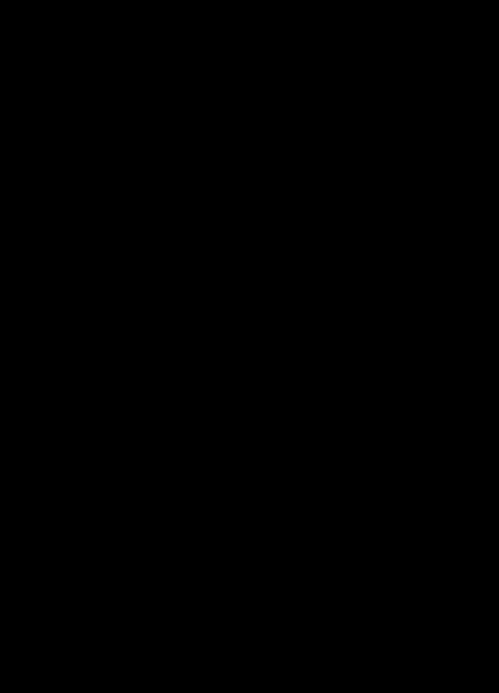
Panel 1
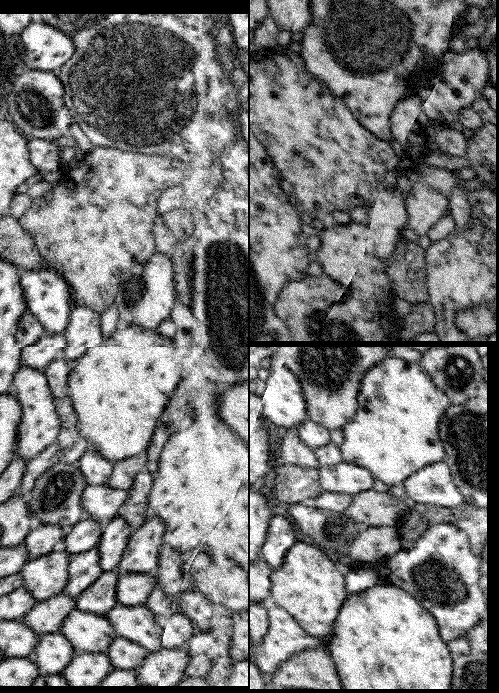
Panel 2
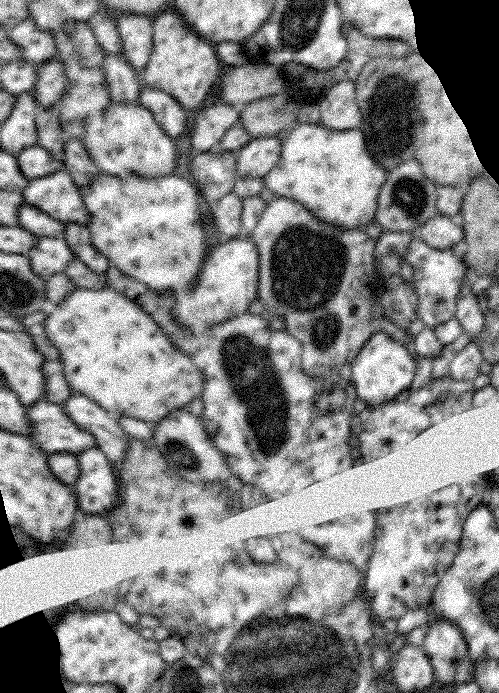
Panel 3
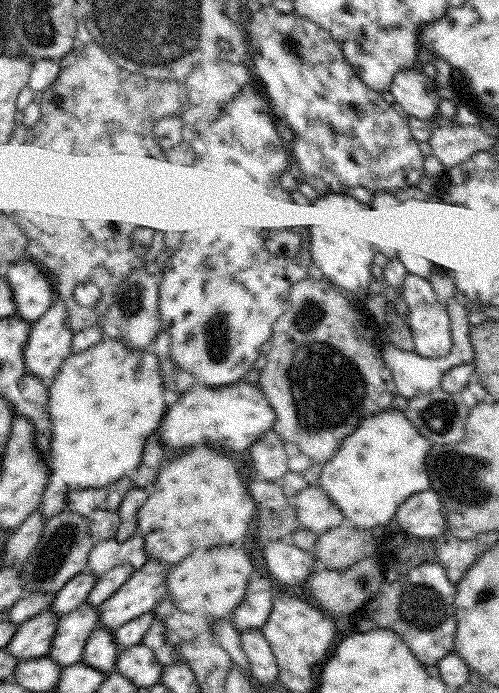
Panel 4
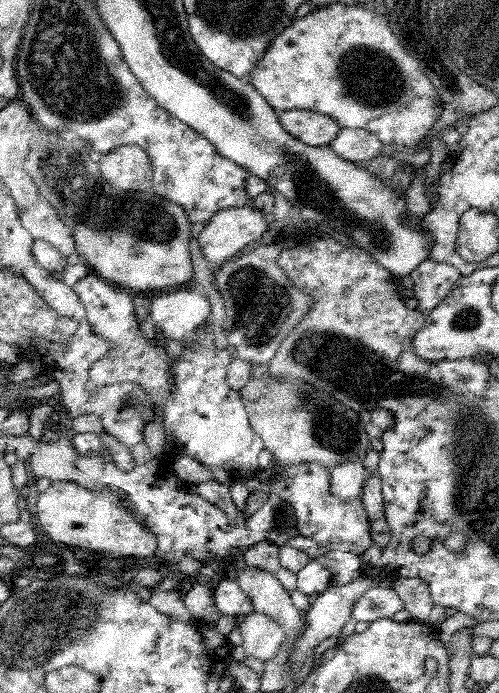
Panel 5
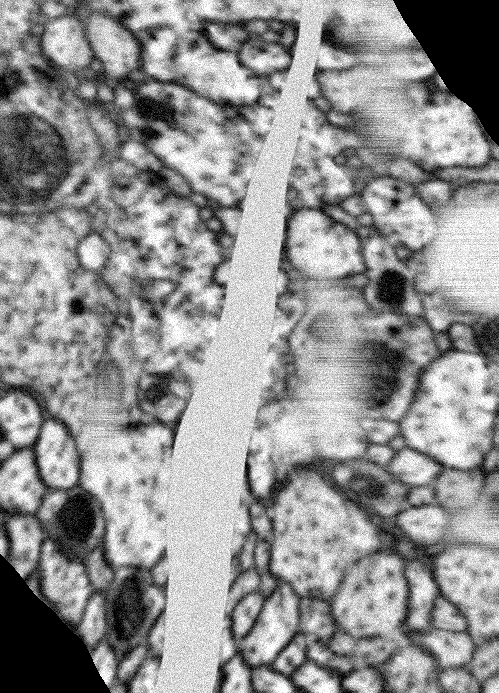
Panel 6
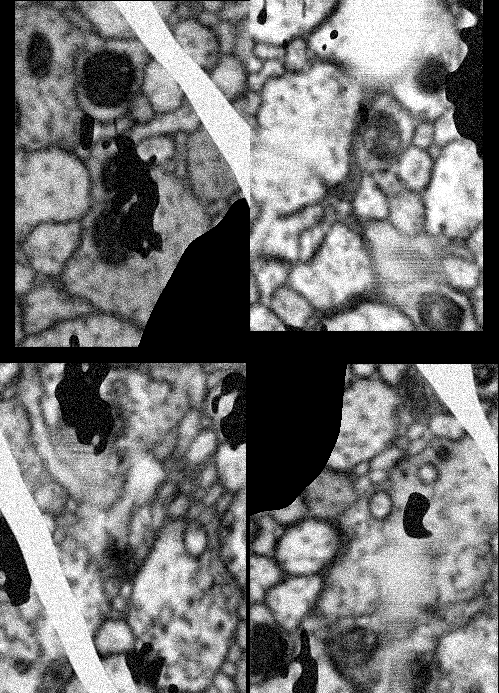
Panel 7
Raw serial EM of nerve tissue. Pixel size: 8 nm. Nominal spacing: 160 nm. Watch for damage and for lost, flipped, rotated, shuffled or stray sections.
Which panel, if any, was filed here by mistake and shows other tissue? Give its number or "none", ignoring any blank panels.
5

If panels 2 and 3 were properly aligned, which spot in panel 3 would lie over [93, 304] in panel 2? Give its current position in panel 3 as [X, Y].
[147, 470]

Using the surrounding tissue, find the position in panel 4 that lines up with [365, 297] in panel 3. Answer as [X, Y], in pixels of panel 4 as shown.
[364, 326]

